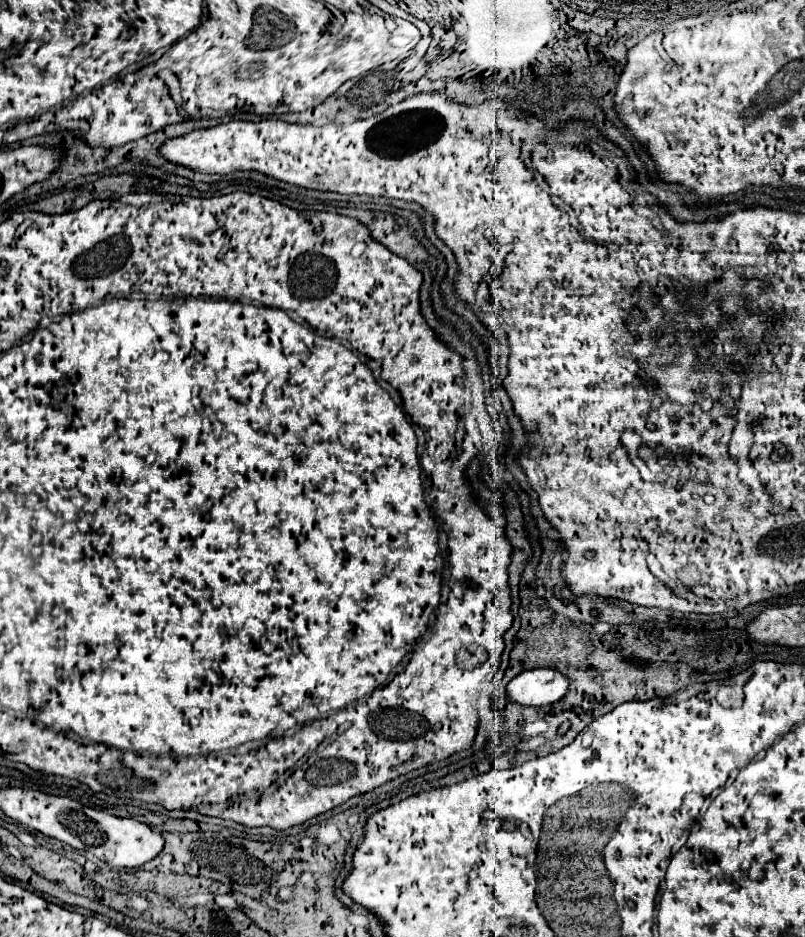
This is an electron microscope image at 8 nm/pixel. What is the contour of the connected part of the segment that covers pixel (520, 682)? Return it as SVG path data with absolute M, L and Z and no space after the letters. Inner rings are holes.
M532 669L516 675L508 683L508 701L524 707L556 703L568 691L568 679L554 669Z

